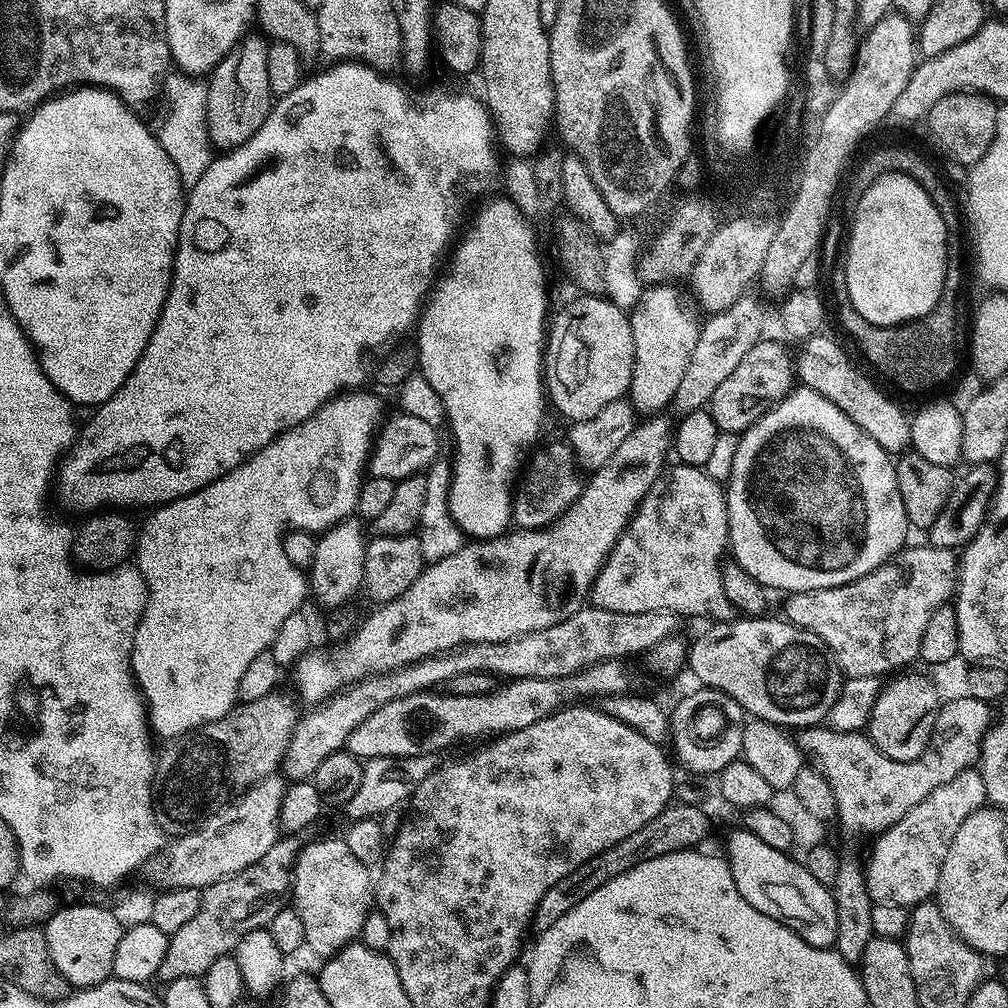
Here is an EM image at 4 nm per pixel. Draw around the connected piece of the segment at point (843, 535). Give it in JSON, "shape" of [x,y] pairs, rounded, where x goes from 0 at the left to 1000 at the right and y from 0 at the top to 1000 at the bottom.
{"shape":[[[797,383],[787,384],[781,393],[777,393],[771,401],[767,401],[761,409],[752,414],[738,429],[733,430],[728,446],[728,456],[724,462],[724,470],[720,477],[720,495],[722,498],[722,534],[724,548],[728,551],[729,559],[740,565],[759,584],[775,583],[778,589],[799,587],[800,585],[815,585],[835,581],[839,577],[847,577],[859,569],[863,569],[871,562],[885,555],[890,548],[898,543],[903,521],[899,514],[899,506],[895,502],[895,490],[891,490],[891,474],[886,453],[859,427],[847,423],[823,395],[815,395],[808,387]]]}

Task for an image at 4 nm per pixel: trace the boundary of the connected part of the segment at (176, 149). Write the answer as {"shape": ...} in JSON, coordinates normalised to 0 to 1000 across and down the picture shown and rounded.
{"shape":[[[175,69],[163,78],[161,99],[167,102],[167,108],[157,126],[159,144],[165,153],[169,153],[169,161],[173,161],[173,169],[177,169],[177,177],[184,188],[191,187],[196,177],[204,173],[204,165],[208,165],[212,158],[212,144],[204,117],[206,84],[201,78]]]}

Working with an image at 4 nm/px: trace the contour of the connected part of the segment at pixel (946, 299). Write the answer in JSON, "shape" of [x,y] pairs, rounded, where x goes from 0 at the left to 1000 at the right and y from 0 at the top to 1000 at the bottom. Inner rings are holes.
{"shape":[[[941,261],[937,287],[923,312],[913,317],[894,321],[887,325],[870,325],[859,319],[851,308],[845,306],[839,284],[839,272],[829,268],[825,274],[825,290],[833,305],[833,321],[849,336],[853,349],[882,377],[897,389],[921,389],[937,381],[948,365],[948,297],[952,294],[952,266]]]}

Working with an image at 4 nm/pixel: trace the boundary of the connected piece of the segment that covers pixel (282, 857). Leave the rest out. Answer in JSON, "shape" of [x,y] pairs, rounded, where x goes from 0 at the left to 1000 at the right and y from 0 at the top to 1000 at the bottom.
{"shape":[[[283,828],[275,833],[272,839],[268,839],[268,843],[264,843],[264,847],[260,847],[260,851],[256,851],[256,855],[252,855],[252,859],[244,859],[244,863],[240,863],[220,875],[212,875],[199,884],[196,907],[192,907],[192,911],[188,911],[188,915],[183,916],[174,927],[167,930],[165,950],[161,950],[161,958],[157,958],[154,966],[154,971],[159,972],[160,977],[173,974],[173,970],[201,969],[202,964],[208,962],[211,954],[216,954],[216,950],[233,945],[236,935],[240,935],[240,931],[244,931],[244,927],[257,921],[265,921],[272,911],[272,907],[276,907],[276,903],[280,903],[284,899],[284,894],[288,889],[290,858],[294,854],[294,846],[300,840],[299,834],[294,833],[297,832],[293,828]]]}

